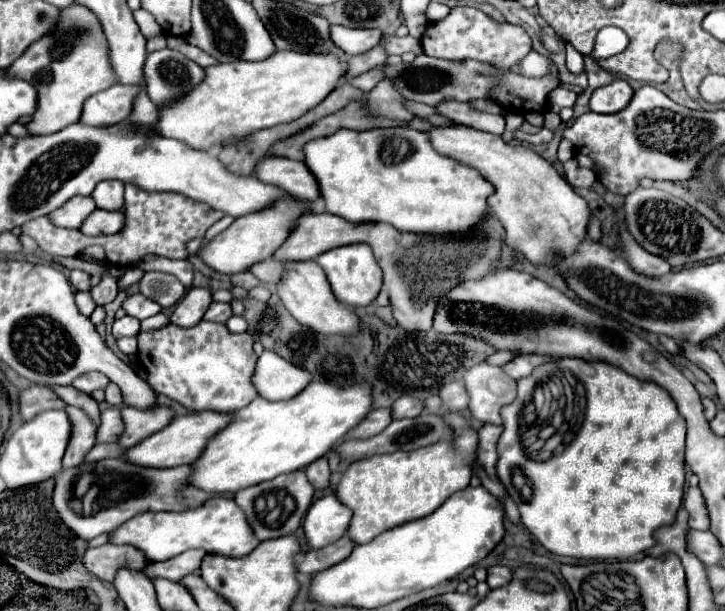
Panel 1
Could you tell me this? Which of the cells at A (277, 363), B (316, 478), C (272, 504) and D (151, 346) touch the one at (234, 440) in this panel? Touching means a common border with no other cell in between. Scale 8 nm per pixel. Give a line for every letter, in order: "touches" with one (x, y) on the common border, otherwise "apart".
A: touches (284, 399)
B: touches (313, 460)
C: touches (268, 480)
D: touches (244, 406)

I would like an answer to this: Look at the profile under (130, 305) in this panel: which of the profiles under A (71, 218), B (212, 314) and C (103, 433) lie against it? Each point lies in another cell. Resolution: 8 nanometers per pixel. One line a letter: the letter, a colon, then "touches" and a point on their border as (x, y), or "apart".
A: apart
B: apart
C: apart

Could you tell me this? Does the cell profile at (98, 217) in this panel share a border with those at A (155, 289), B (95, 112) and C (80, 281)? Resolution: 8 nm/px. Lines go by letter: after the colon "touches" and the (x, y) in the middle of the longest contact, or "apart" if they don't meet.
A: apart
B: apart
C: apart

